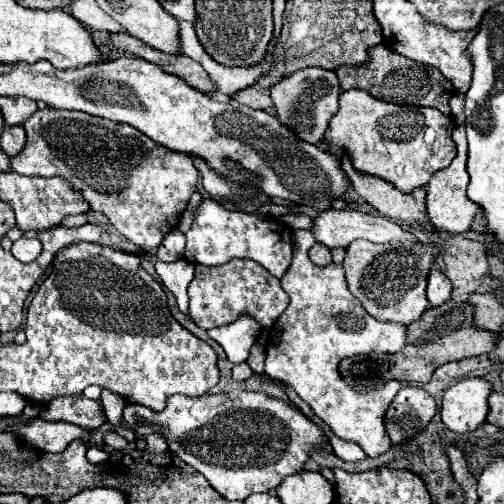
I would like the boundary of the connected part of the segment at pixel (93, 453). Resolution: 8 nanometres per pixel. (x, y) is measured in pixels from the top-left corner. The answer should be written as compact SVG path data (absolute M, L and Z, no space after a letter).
M95 446L89 447L86 452L88 461L92 464L100 464L109 459L109 454Z

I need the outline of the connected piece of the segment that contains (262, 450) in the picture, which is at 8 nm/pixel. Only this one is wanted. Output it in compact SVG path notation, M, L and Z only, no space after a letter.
M230 390L222 394L204 394L200 398L188 396L170 396L168 404L162 412L150 410L140 404L124 406L124 422L138 436L160 434L168 442L168 450L176 454L180 460L196 468L204 478L228 500L246 500L252 492L270 492L280 486L286 476L298 474L304 470L306 460L312 450L324 450L328 444L328 434L302 410L292 404L266 396L264 392L248 392L248 390Z

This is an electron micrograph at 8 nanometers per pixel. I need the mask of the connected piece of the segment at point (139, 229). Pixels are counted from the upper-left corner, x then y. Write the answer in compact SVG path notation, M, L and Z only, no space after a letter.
M36 110L22 126L26 130L26 146L20 154L12 156L12 172L22 176L66 178L72 188L76 188L90 202L92 210L106 214L114 228L142 250L158 248L164 236L178 226L178 220L186 210L198 182L198 170L188 156L154 144L148 136L128 124L110 122L76 110Z

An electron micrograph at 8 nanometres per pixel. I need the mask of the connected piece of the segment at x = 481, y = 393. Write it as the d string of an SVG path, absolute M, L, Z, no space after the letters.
M466 378L444 392L440 418L454 434L468 434L484 424L488 414L490 382L484 378Z

